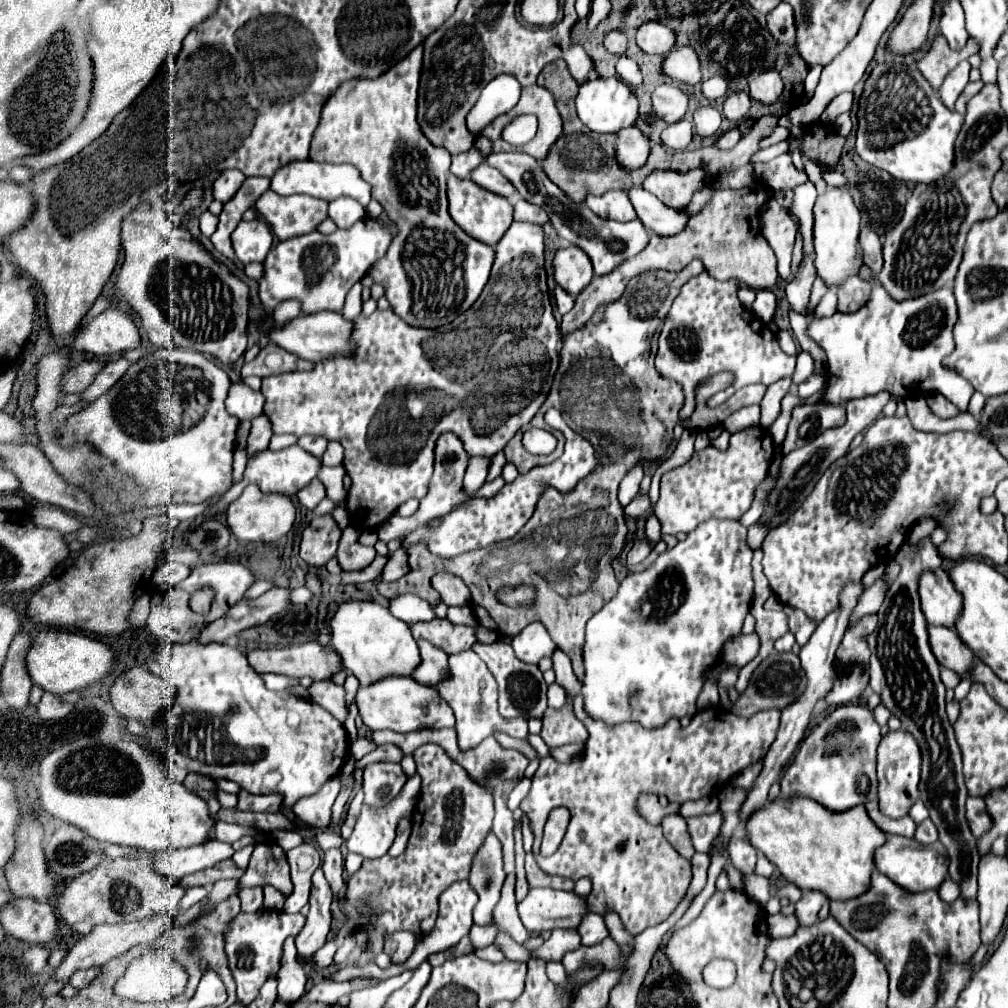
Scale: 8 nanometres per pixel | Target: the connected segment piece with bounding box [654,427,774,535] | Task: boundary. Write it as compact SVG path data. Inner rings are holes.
M759 427L746 428L733 434L726 451L718 451L712 445L694 451L690 461L662 477L660 499L654 507L654 515L662 525L662 533L690 533L708 519L738 521L750 509L756 487L768 475L770 463L774 459L770 453L774 453L772 437L763 435Z

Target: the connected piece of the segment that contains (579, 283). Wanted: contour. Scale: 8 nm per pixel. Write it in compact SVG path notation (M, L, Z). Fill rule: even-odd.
M562 247L554 257L554 277L562 289L570 295L578 295L592 281L592 261L588 255L576 247Z

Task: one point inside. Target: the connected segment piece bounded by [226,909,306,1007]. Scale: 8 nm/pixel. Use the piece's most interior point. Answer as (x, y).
(254, 941)

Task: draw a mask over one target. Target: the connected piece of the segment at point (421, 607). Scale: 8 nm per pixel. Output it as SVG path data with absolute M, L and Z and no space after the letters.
M404 595L388 601L388 609L402 621L406 623L416 623L416 621L432 621L434 613L430 605L422 599L416 599L414 595Z

